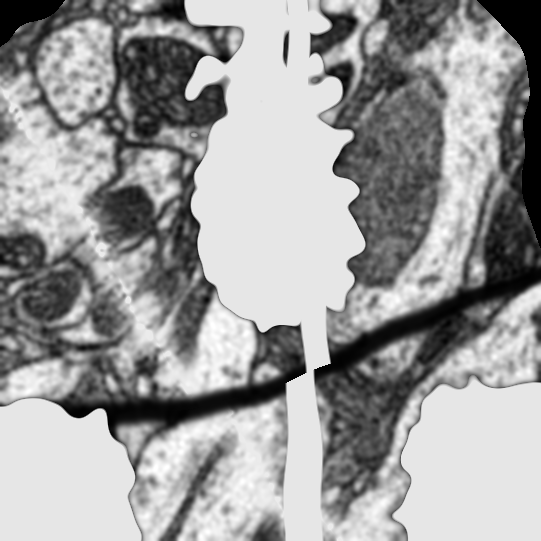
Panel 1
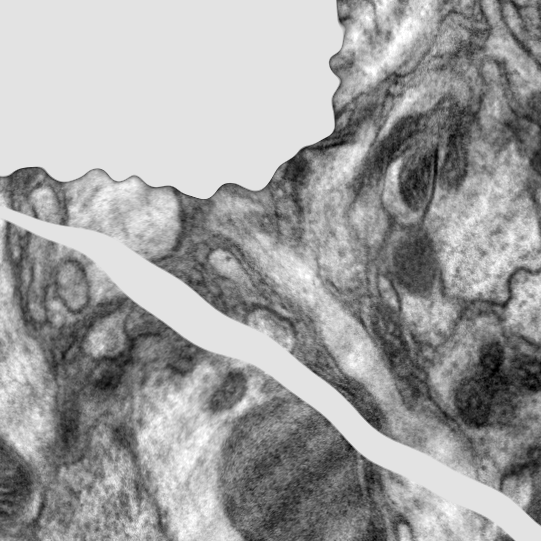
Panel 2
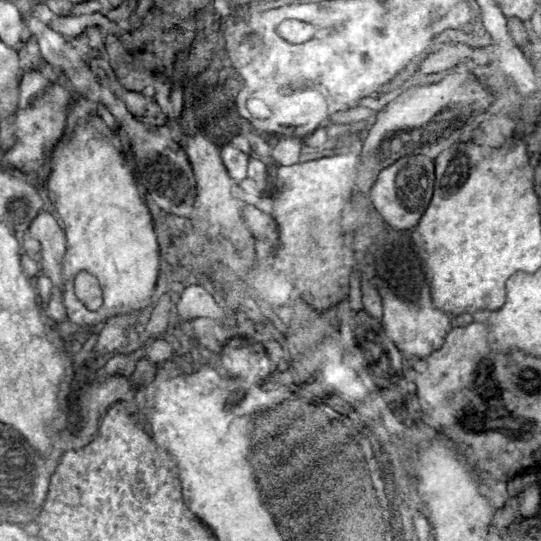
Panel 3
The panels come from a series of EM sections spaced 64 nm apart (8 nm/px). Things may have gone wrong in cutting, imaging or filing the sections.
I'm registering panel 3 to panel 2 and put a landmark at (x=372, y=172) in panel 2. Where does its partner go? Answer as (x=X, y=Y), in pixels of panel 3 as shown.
(x=362, y=180)

